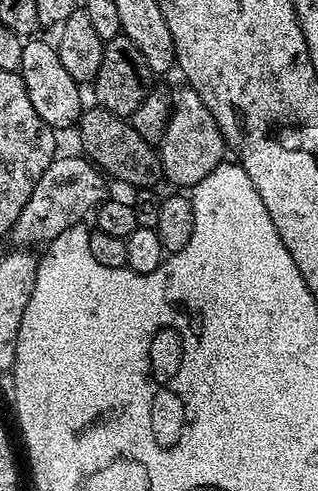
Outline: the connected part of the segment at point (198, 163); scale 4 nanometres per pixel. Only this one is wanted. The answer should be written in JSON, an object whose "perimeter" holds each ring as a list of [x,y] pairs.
{"perimeter":[[[181,88],[173,90],[168,127],[162,136],[158,157],[162,161],[162,176],[167,182],[170,180],[174,187],[193,187],[217,165],[223,164],[225,157],[222,156],[228,153],[228,146],[216,119],[212,119],[212,111],[204,107],[204,99],[200,99],[192,88]]]}

